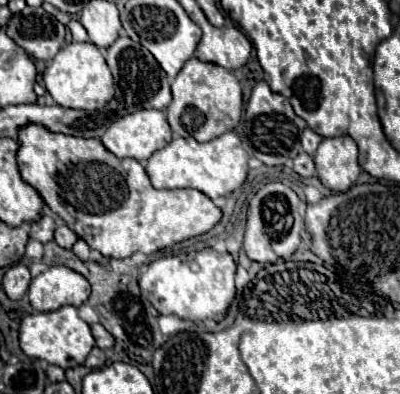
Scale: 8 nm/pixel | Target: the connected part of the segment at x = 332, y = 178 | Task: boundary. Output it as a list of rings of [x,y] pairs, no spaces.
[[[352,137],[324,139],[314,153],[316,177],[332,191],[348,191],[360,175],[358,147]]]

